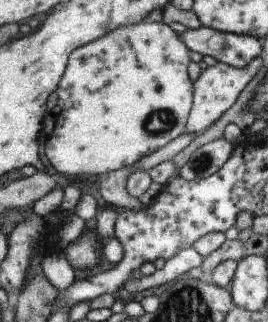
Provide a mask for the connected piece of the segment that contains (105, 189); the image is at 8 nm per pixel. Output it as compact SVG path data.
M123 168L107 172L99 177L100 195L109 206L124 207L126 210L140 210L144 205L127 189L129 176L137 170Z

